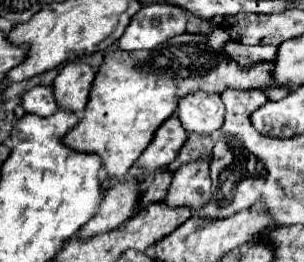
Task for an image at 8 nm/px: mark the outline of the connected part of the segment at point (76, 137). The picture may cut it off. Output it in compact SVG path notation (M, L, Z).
M214 27L206 37L204 35L190 35L182 33L172 39L168 39L164 45L160 45L156 51L150 51L148 55L130 55L130 57L112 57L112 51L106 53L104 63L98 69L96 81L92 85L92 93L88 99L88 105L84 109L84 115L80 117L78 125L70 129L64 137L64 143L76 151L84 153L98 153L102 157L102 163L110 177L126 177L132 163L142 155L142 151L152 141L156 129L176 111L178 99L192 91L206 91L206 93L222 93L226 87L234 89L264 89L272 85L272 77L268 77L268 69L272 69L272 63L262 63L252 69L242 69L234 61L228 59L224 53L224 43L228 41L228 33L224 29Z

